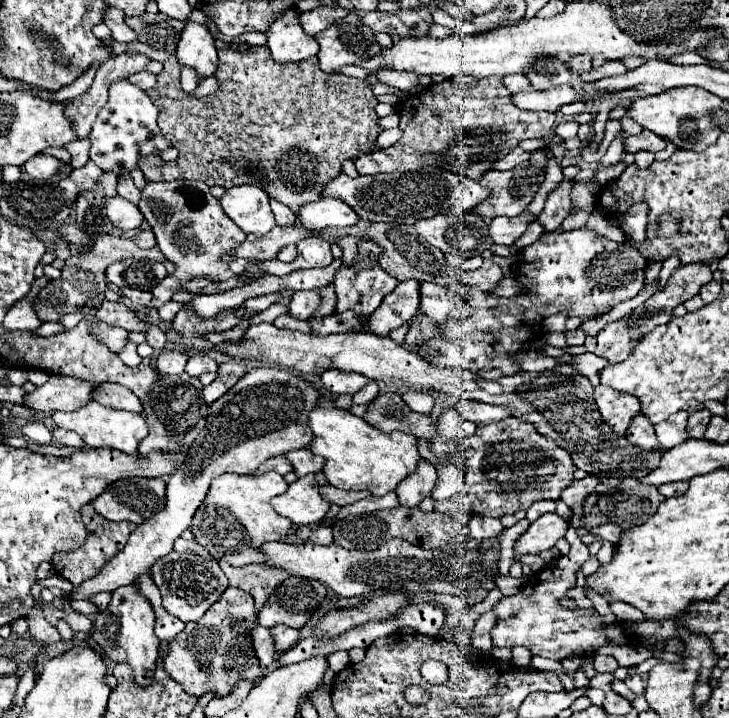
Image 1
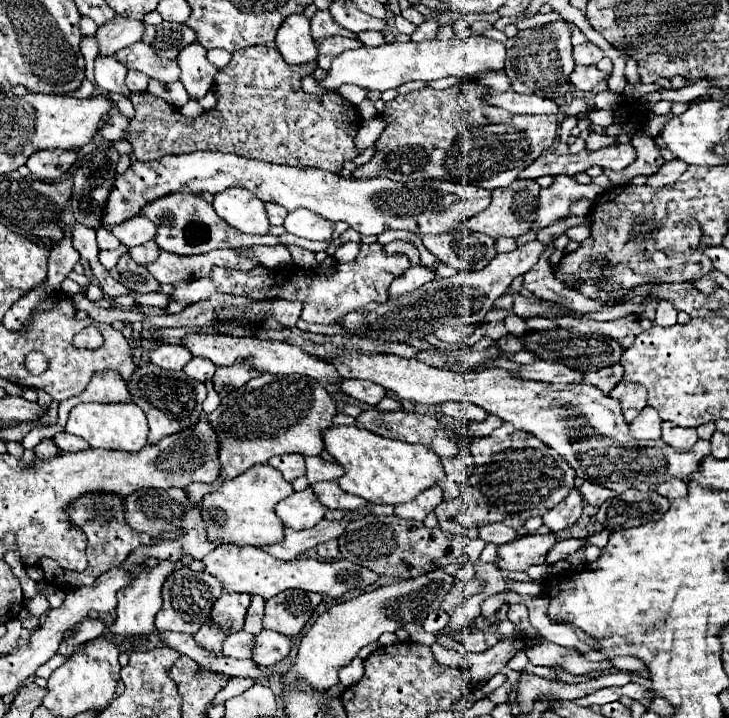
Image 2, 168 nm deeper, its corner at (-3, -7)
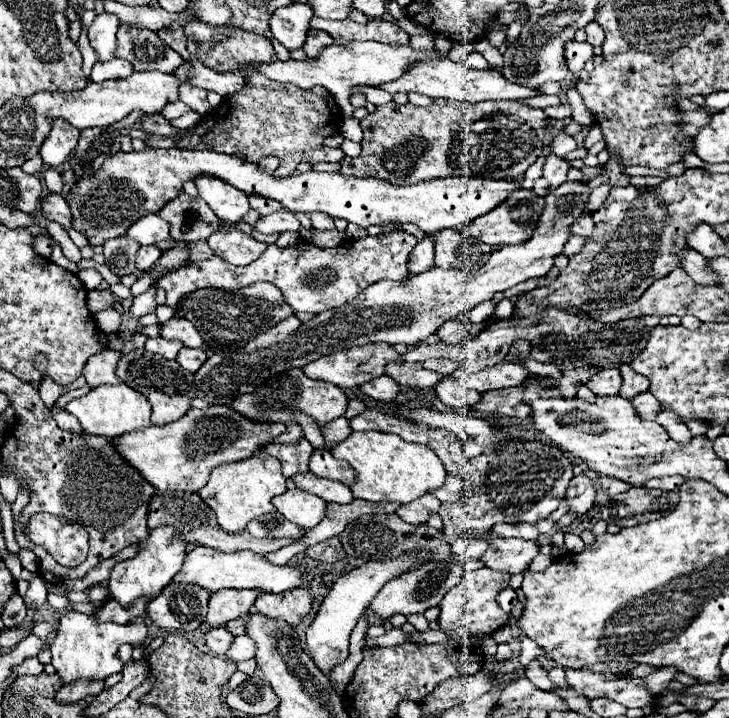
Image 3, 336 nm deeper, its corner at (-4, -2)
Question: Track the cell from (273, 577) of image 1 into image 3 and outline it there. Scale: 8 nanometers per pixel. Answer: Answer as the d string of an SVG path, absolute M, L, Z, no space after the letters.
M247 612L245 616L241 616L241 618L237 618L237 620L231 620L231 622L227 622L227 630L229 632L233 632L235 636L239 636L239 634L243 634L245 632L245 620L249 620L249 616L251 616L253 612Z

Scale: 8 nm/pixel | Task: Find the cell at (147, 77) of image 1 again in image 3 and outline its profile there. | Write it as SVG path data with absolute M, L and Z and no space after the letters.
M115 58L109 62L97 62L91 70L91 80L93 82L105 82L105 80L119 80L119 78L129 78L133 74L133 64Z

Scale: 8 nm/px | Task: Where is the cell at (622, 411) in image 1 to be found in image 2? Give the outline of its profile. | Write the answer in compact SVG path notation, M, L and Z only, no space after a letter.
M620 381L616 389L612 389L610 397L618 399L624 409L626 421L632 421L644 407L646 407L646 389L642 389L638 383L632 381Z

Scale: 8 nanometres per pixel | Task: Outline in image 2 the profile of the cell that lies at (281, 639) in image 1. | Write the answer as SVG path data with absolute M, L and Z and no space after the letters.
M262 629L258 635L254 635L252 641L252 661L260 667L270 667L278 661L282 661L290 651L290 639L276 633Z

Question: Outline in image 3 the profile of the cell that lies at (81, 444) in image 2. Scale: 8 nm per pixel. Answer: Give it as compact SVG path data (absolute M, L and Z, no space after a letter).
M51 410L53 412L53 418L57 422L57 426L65 432L73 432L73 434L83 434L77 418L73 418L71 414L67 414L65 410Z

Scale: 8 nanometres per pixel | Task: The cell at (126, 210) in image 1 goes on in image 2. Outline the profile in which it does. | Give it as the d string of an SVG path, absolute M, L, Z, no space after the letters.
M138 215L134 219L124 221L122 225L112 227L112 233L118 237L118 241L126 247L136 247L136 245L144 245L146 241L152 241L156 237L156 225L144 217Z

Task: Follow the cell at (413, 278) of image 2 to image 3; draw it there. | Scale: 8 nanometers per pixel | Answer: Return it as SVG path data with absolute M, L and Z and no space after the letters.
M427 236L425 240L421 240L409 256L409 274L411 276L415 272L425 272L427 268L435 268L435 264L433 264L433 236Z

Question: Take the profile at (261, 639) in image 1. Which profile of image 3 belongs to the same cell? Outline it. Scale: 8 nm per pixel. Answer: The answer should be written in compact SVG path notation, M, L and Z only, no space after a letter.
M211 628L205 634L205 644L219 656L225 656L225 652L229 650L231 640L233 640L233 634L227 628Z

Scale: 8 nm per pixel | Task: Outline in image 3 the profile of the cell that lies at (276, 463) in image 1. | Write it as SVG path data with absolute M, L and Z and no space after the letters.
M299 440L295 444L269 444L265 446L265 452L281 460L283 474L291 478L299 472L309 470L309 458L313 454L313 446L307 440Z

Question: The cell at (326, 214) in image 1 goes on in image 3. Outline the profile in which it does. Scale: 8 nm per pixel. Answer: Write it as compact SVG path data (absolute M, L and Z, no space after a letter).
M281 210L281 212L273 212L265 218L259 218L255 224L255 230L263 232L263 234L273 234L273 232L285 232L285 230L293 230L299 232L301 230L301 222L297 220L295 212L289 210Z

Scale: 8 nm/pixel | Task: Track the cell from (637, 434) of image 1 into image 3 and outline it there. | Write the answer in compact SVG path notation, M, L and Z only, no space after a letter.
M643 392L641 396L635 396L631 402L633 402L633 406L641 418L657 420L657 416L661 412L661 404L657 402L657 398L651 392Z

